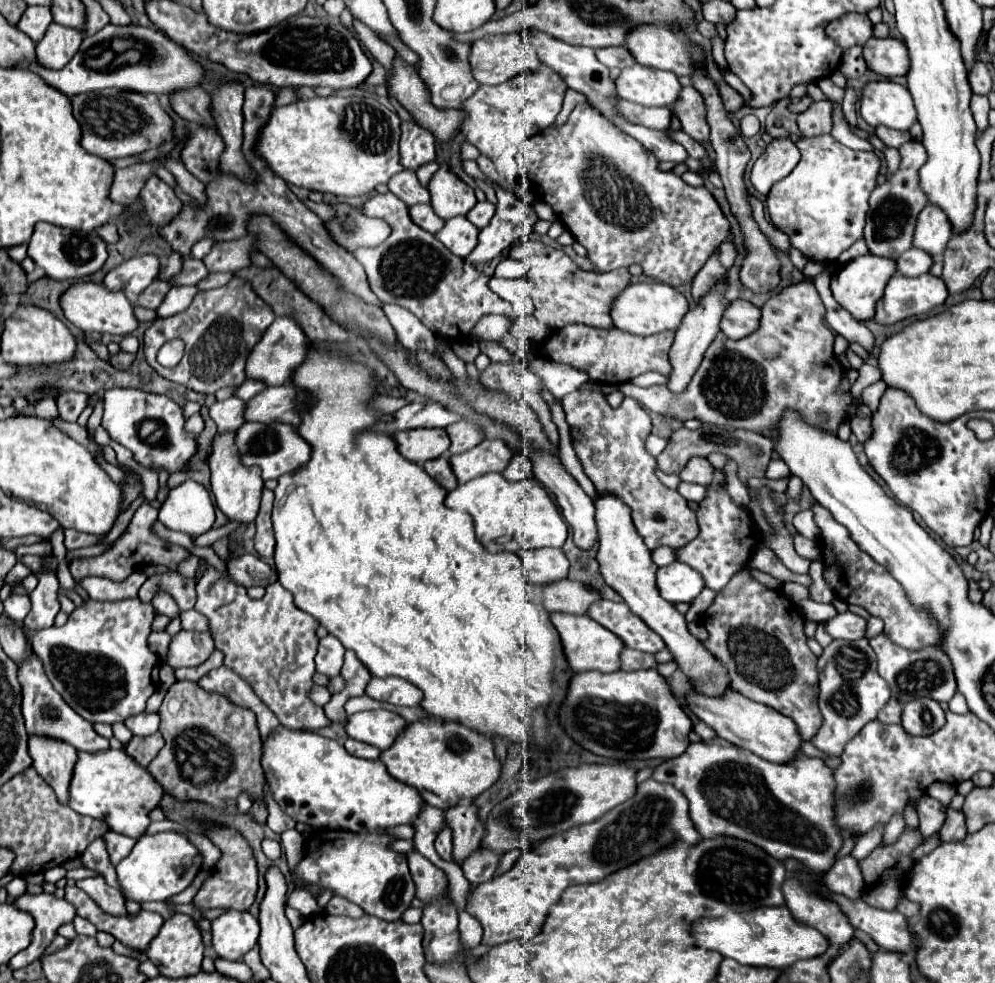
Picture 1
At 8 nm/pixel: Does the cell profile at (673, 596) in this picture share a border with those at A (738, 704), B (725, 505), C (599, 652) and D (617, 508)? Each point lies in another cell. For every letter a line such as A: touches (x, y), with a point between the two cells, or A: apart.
A: apart
B: touches (693, 569)
C: apart
D: touches (658, 590)

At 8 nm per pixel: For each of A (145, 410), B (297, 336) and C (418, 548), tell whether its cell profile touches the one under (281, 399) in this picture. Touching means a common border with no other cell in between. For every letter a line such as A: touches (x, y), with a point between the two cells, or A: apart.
A: apart
B: touches (278, 385)
C: touches (296, 394)

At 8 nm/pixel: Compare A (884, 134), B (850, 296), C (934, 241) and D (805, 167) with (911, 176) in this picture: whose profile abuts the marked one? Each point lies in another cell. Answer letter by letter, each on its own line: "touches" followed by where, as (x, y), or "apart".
A: touches (904, 143)
B: touches (882, 256)
C: touches (916, 222)
D: touches (867, 211)

